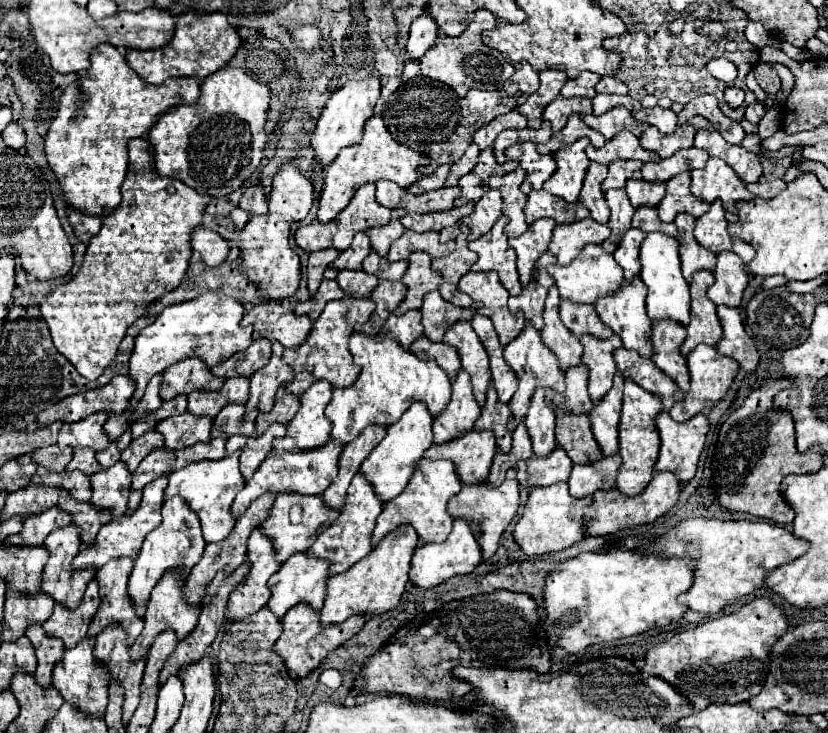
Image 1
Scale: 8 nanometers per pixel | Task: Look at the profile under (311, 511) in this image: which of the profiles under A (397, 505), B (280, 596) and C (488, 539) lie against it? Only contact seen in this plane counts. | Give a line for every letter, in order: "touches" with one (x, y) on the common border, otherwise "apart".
A: apart
B: touches (294, 554)
C: apart

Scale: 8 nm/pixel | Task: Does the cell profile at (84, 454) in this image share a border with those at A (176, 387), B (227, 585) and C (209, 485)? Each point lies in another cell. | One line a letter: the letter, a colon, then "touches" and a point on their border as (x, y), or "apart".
A: apart
B: apart
C: apart

